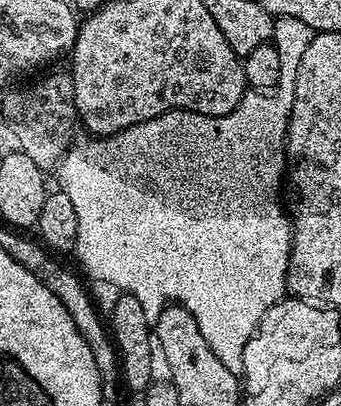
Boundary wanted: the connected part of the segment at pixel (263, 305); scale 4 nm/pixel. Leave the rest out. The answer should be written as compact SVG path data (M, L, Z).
M277 17L272 23L271 43L278 52L278 84L267 92L263 90L245 89L242 100L234 112L226 116L202 116L189 110L168 110L164 114L154 116L145 122L139 122L107 136L88 136L85 142L77 141L66 153L58 167L59 185L70 196L74 204L74 212L78 212L78 240L74 258L80 261L79 269L89 279L105 282L108 286L121 286L123 293L134 296L138 304L142 304L142 312L150 320L155 320L169 304L179 304L194 316L199 331L206 338L206 344L234 372L240 376L244 373L242 351L258 328L264 311L274 303L281 301L286 294L286 275L288 257L292 255L292 224L289 215L280 207L280 173L286 170L286 143L288 140L288 121L294 108L294 88L298 88L298 67L302 61L302 52L310 48L310 40L314 31L302 20Z

